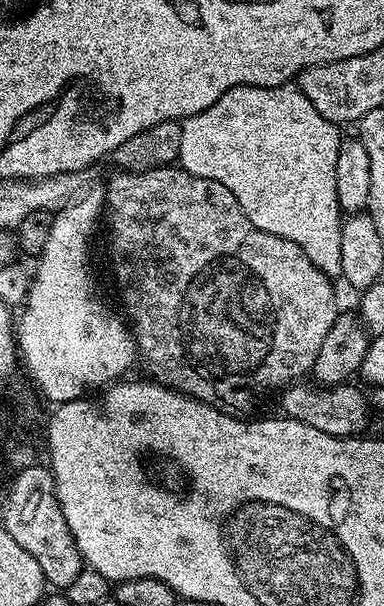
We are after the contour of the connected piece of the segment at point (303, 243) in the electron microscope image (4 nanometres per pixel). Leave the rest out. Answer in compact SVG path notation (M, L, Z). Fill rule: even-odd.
M286 83L270 89L254 85L236 85L228 89L222 97L215 99L215 103L211 103L211 107L199 111L199 115L191 115L181 121L177 161L180 168L186 169L191 175L199 175L203 179L215 179L215 183L223 183L223 187L227 187L231 191L231 195L235 195L235 199L239 199L239 207L243 207L247 219L251 219L251 223L255 223L255 227L295 243L307 255L307 259L311 259L311 263L315 263L315 267L319 267L319 271L323 271L331 279L337 279L341 277L340 231L343 222L343 213L337 207L337 192L335 191L335 162L339 160L339 147L343 140L343 134L337 129L340 128L334 122L323 119L323 115L319 115L319 111L315 111L315 107L311 107L311 99L307 99L307 95L303 95L303 91L298 89L296 84Z

